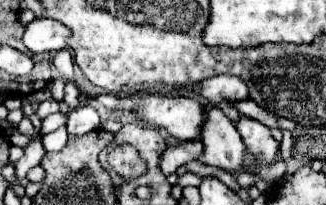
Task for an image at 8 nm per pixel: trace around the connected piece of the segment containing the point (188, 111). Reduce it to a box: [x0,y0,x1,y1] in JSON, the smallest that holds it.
[135,94,205,142]

